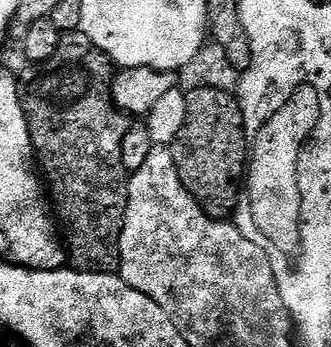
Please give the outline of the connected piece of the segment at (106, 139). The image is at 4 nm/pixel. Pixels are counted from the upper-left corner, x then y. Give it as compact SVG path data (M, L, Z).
M82 34L64 35L60 48L48 61L27 69L28 72L21 76L19 96L23 99L25 118L31 131L34 159L57 209L58 223L65 229L65 251L70 263L85 272L114 273L119 266L119 243L127 213L129 179L121 162L121 146L132 125L127 113L120 112L111 98L116 69L111 59Z

